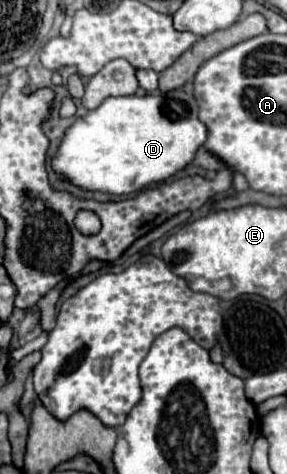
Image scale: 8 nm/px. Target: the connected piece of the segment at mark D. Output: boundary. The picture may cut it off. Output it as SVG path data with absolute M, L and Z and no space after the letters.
M183 90L107 98L65 130L51 168L81 190L121 196L171 178L193 160L205 138L207 126L197 118L197 102Z

